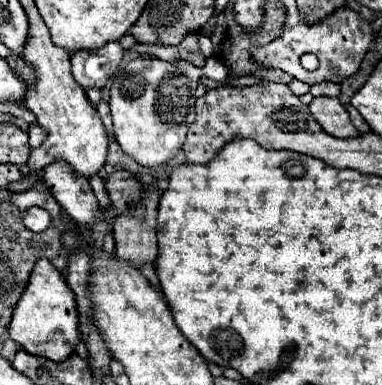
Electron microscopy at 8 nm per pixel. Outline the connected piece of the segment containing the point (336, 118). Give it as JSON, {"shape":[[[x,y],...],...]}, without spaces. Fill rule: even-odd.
{"shape":[[[327,96],[313,98],[309,108],[311,108],[311,114],[315,116],[315,120],[321,124],[321,128],[325,132],[329,132],[331,136],[337,136],[337,138],[359,136],[359,130],[351,124],[345,106],[341,106],[341,102],[337,98],[327,98]]]}

